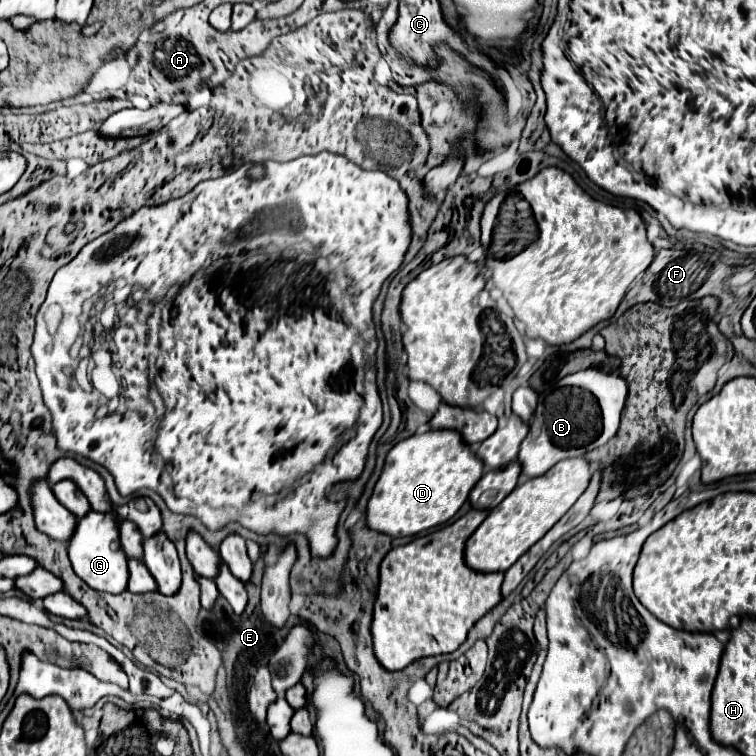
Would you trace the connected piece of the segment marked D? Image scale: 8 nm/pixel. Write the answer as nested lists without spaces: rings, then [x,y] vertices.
[[[431,429],[399,441],[385,459],[385,469],[367,505],[367,525],[391,537],[413,537],[447,523],[483,477],[483,463],[459,431]]]

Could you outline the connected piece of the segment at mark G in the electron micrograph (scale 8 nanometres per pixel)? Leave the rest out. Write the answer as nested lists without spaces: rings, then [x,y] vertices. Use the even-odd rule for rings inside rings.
[[[87,513],[87,517],[77,521],[75,537],[69,541],[69,559],[75,573],[95,591],[105,593],[123,593],[129,583],[127,555],[123,553],[119,539],[119,519],[115,513]]]

